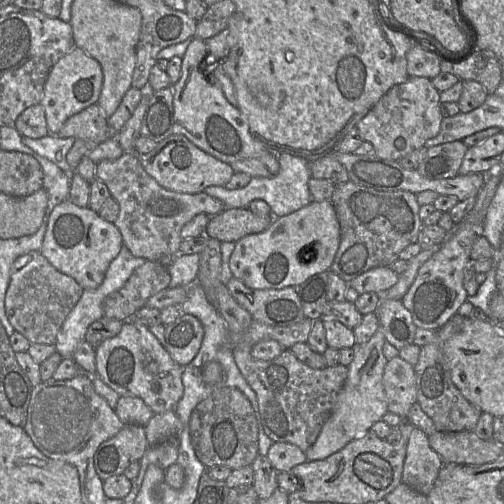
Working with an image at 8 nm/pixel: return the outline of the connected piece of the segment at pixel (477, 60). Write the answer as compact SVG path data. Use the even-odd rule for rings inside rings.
M477 49L470 58L459 63L442 60L440 68L442 72L454 74L462 81L481 83L488 94L494 93L502 81L501 64L495 54L488 50Z

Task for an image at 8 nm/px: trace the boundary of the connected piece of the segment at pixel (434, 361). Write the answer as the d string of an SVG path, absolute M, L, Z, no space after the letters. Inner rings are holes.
M457 313L442 327L435 330L436 342L421 347L418 362L413 366L417 383L417 402L440 432L473 431L483 413L472 405L453 384L443 352L444 344L461 330L465 318L467 317Z

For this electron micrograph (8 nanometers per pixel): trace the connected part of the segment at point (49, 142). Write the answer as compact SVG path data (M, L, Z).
M46 135L39 139L22 136L22 142L37 155L49 159L61 168L71 179L74 172L66 161L66 155L75 143L75 138L60 138L57 135Z

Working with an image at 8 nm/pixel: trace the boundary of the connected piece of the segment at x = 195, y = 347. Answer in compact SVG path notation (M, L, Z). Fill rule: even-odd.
M181 314L173 323L165 326L166 350L171 358L184 367L197 355L204 336L203 325L200 320L191 314Z

